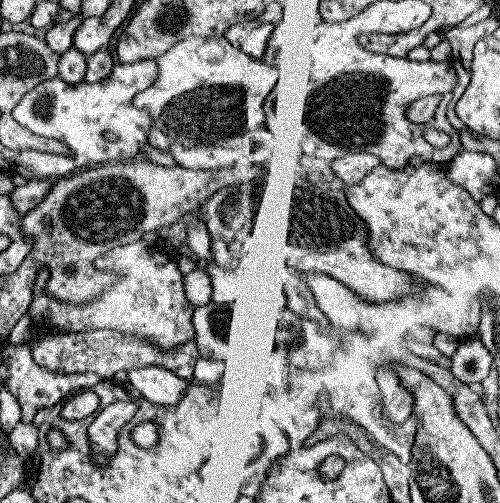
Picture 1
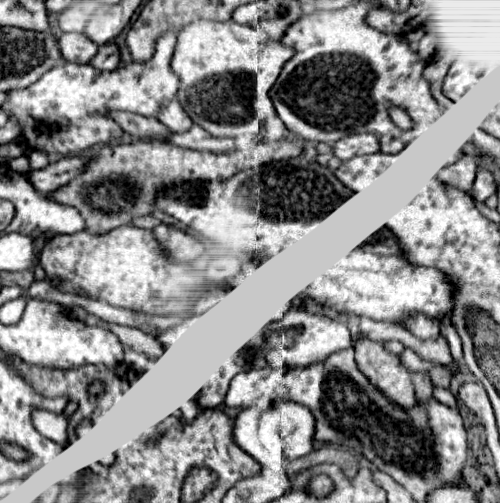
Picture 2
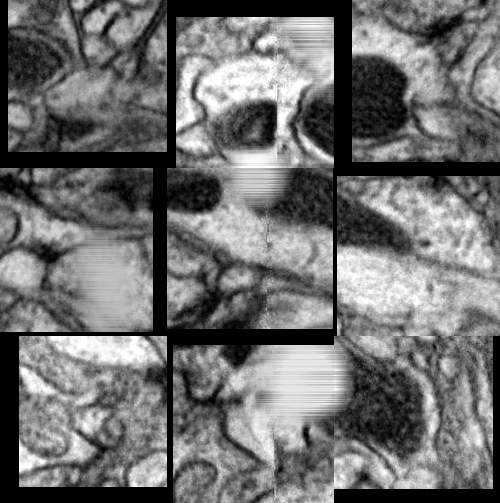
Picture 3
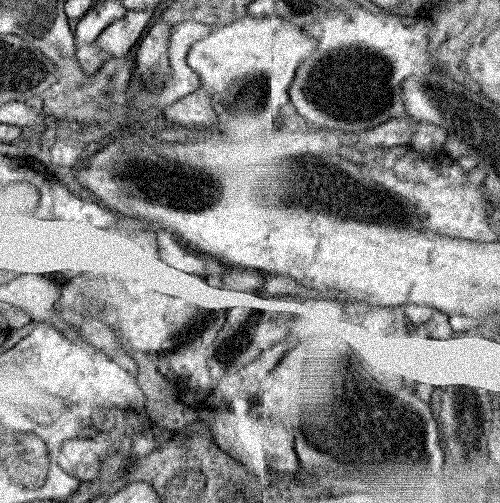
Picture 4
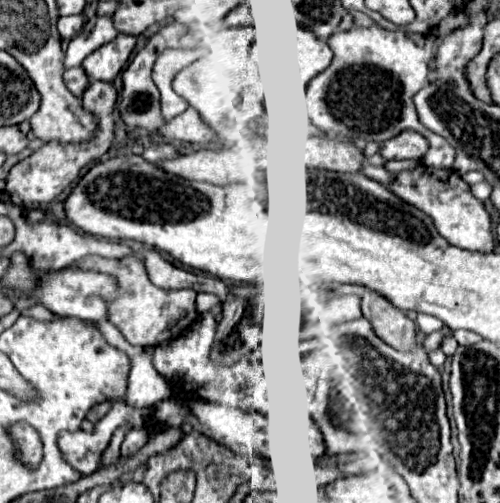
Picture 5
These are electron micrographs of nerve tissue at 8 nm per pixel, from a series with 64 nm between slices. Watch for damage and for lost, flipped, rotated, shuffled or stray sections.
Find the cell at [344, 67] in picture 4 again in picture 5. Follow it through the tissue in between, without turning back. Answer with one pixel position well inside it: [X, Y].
[368, 91]

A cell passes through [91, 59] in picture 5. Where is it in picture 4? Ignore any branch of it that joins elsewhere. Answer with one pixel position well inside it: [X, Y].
[117, 39]

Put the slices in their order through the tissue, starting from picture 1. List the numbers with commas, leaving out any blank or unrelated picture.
1, 2, 3, 4, 5

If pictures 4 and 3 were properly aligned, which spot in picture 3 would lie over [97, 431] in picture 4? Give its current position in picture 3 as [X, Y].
[119, 398]

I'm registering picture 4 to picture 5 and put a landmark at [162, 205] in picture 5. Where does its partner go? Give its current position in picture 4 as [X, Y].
[173, 190]

